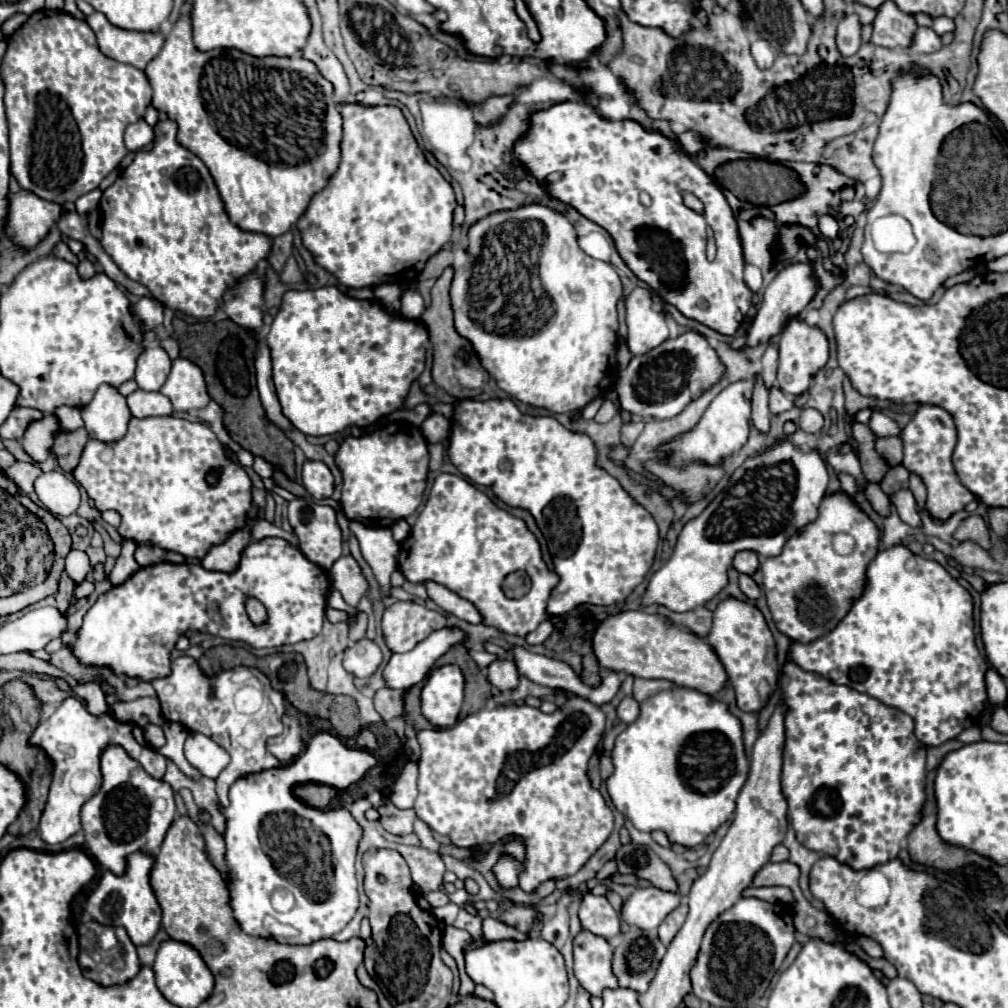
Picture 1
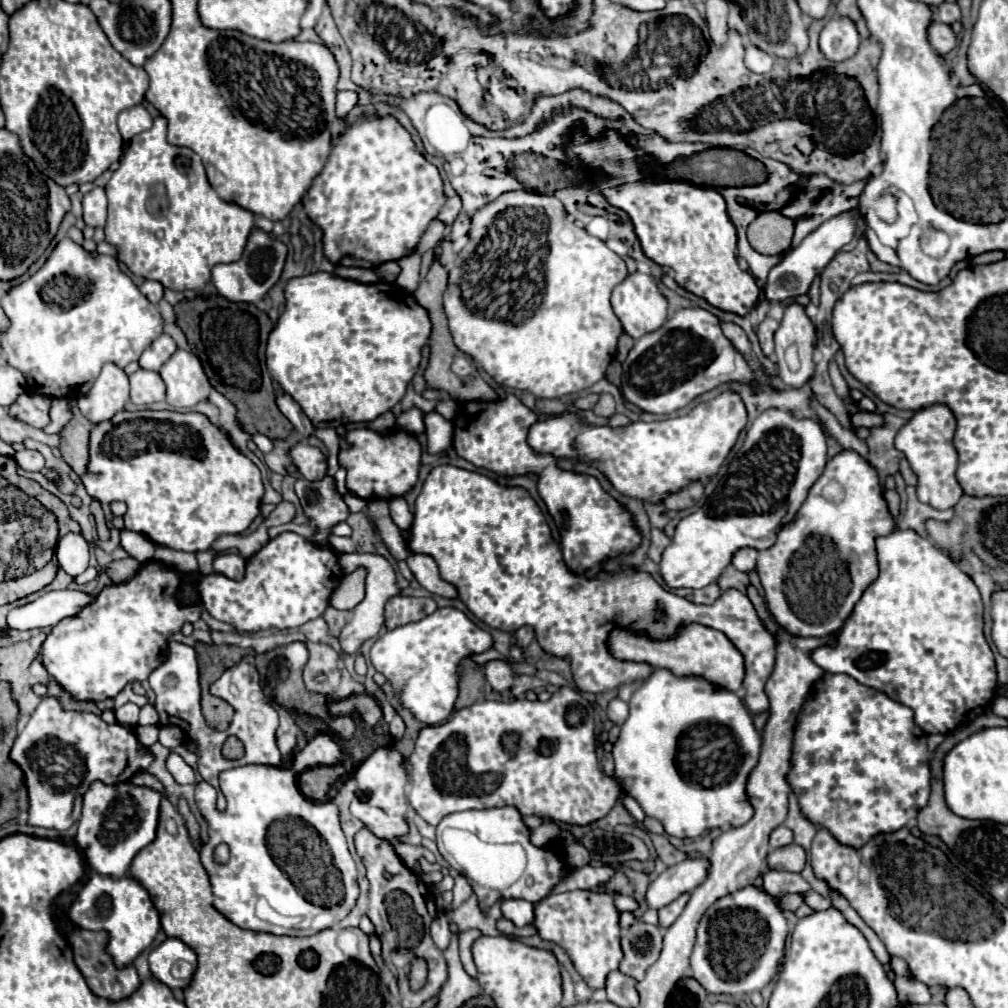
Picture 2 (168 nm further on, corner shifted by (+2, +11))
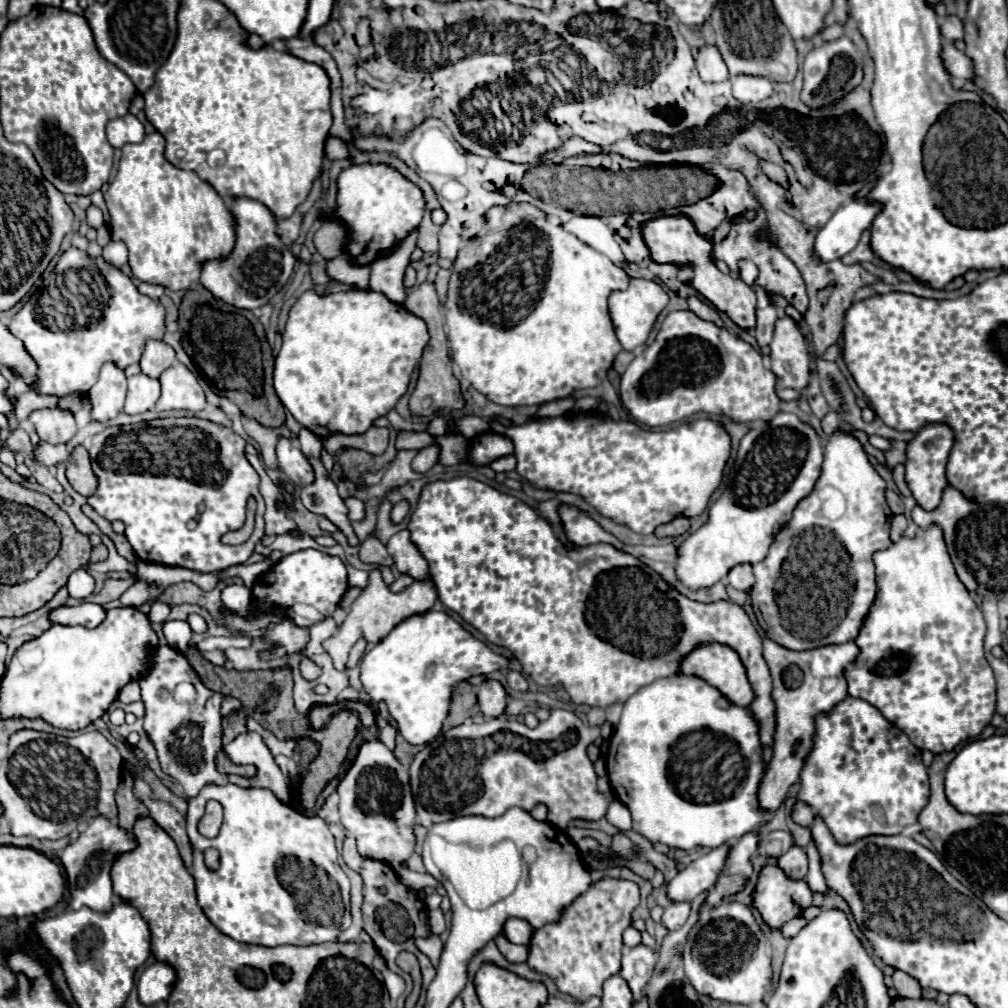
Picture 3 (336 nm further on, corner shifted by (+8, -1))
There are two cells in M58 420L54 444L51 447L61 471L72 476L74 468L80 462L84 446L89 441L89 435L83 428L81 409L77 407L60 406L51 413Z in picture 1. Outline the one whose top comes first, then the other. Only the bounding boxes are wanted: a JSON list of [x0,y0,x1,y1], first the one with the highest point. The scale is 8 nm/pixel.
[[51,406,83,436],[51,428,89,476]]

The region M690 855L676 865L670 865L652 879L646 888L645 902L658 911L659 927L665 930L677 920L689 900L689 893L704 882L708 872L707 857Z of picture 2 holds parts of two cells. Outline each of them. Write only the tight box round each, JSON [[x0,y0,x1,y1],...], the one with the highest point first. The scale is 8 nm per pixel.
[[645,855,708,910],[658,893,689,930]]

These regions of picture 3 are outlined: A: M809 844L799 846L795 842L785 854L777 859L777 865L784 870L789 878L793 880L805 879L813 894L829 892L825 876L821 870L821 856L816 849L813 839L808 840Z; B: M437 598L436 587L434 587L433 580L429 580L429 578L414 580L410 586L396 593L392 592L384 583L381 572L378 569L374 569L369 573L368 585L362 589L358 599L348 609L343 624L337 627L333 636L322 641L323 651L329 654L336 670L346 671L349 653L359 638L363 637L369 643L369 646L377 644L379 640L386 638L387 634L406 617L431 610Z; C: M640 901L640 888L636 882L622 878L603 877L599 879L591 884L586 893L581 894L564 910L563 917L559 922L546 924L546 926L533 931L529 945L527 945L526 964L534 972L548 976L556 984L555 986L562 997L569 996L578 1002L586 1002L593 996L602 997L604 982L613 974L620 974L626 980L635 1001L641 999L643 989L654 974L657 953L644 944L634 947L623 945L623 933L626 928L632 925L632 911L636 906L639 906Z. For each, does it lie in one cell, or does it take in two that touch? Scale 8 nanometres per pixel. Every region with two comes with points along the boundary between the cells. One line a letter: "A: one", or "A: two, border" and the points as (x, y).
A: two, border (804, 845), (808, 860), (808, 870), (804, 876), (805, 878)
B: one
C: two, border (624, 946), (620, 951), (619, 973)

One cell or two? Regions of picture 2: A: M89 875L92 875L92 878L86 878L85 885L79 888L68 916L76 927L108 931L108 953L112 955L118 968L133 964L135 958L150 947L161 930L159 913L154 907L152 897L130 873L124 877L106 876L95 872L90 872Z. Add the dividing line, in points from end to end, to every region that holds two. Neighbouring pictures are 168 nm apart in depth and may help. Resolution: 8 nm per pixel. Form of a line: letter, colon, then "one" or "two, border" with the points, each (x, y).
A: one

